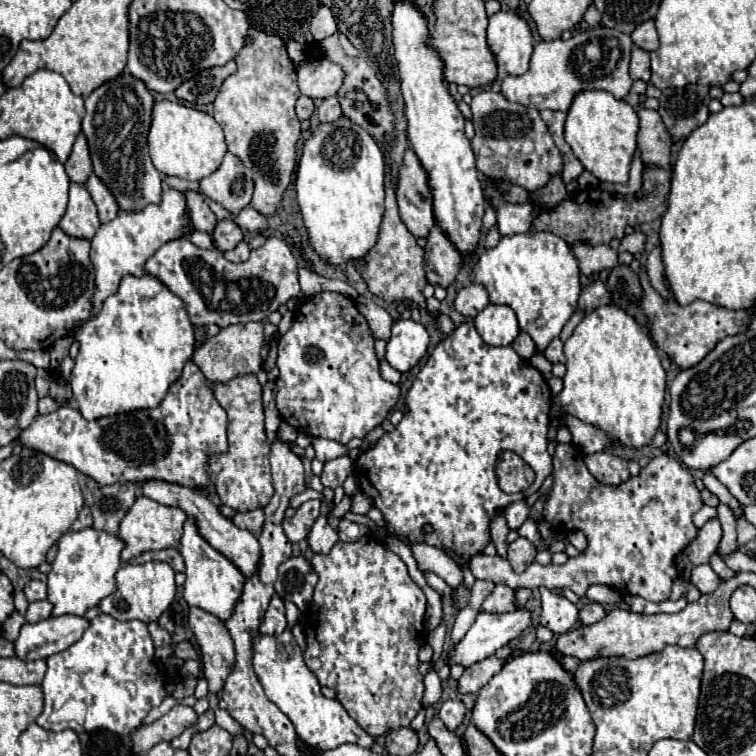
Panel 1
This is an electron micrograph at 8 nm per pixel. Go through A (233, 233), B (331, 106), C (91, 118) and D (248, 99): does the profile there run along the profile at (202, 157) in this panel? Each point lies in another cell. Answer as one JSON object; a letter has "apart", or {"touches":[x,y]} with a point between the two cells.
{"A":"apart","B":"apart","C":{"touches":[148,145]},"D":{"touches":[222,132]}}

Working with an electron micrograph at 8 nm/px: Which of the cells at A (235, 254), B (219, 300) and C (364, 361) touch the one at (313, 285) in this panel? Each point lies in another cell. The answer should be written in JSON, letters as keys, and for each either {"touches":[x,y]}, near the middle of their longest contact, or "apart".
{"A":"apart","B":{"touches":[299,283]},"C":{"touches":[332,291]}}

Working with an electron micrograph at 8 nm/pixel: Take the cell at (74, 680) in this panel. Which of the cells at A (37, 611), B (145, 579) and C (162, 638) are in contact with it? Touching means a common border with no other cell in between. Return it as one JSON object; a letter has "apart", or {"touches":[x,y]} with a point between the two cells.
{"A":"apart","B":{"touches":[124,620]},"C":{"touches":[149,636]}}

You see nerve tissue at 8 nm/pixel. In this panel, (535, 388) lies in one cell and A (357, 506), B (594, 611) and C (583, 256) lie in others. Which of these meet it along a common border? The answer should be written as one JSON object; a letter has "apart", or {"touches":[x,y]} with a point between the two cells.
{"A":{"touches":[367,497]},"B":"apart","C":"apart"}

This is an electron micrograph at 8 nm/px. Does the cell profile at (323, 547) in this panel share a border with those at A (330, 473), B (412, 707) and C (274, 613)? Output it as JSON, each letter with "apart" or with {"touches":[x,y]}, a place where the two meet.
{"A":"apart","B":{"touches":[328,551]},"C":"apart"}

